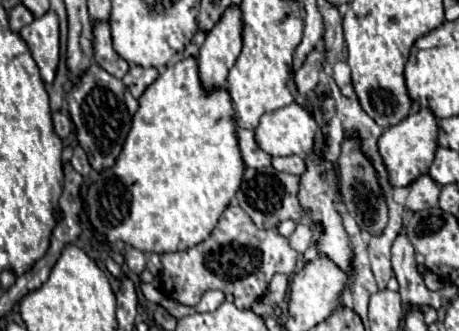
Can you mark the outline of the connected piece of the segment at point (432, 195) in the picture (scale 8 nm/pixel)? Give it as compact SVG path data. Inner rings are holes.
M420 175L410 185L410 195L406 199L406 207L412 213L428 209L428 207L436 207L438 205L438 195L440 195L440 185L430 175Z

